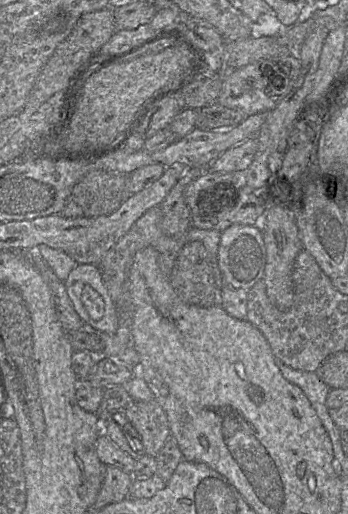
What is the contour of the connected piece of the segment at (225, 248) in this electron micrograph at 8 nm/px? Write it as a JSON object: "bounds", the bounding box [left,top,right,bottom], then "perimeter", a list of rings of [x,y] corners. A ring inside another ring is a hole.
{"bounds":[218,224,266,290],"perimeter":[[[234,224],[221,233],[218,265],[224,285],[249,290],[263,279],[266,265],[266,248],[262,232],[255,226]]]}

